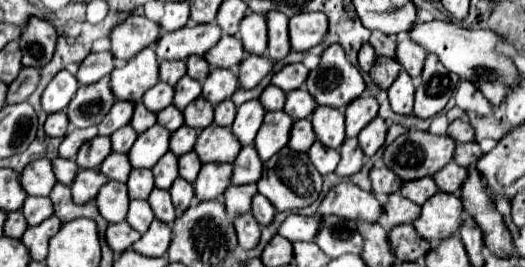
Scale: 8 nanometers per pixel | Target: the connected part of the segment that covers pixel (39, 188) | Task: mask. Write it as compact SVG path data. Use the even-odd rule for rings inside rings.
M36 159L20 175L22 187L28 195L48 195L50 189L56 183L56 177L52 173L52 161L50 159Z

